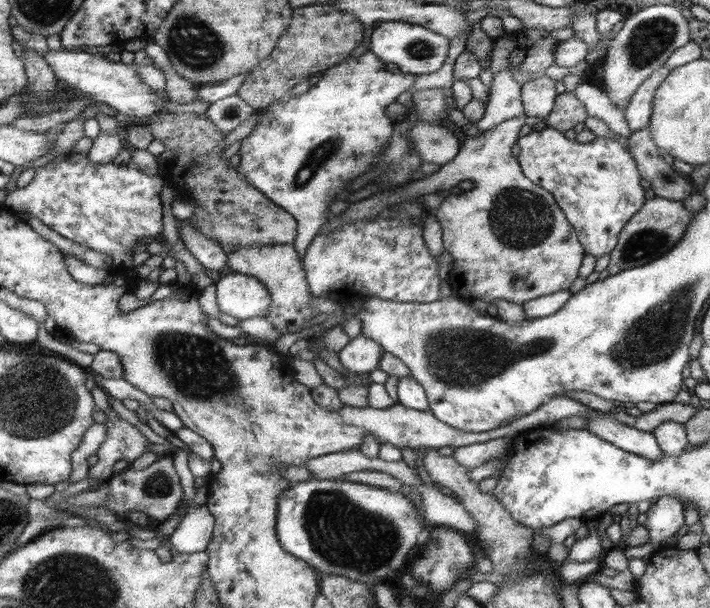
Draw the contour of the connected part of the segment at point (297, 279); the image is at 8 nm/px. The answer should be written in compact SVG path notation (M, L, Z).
M292 243L239 247L226 254L226 265L233 272L251 275L263 282L272 300L265 318L280 334L299 332L313 325L309 319L316 312L308 304L311 294L306 273Z

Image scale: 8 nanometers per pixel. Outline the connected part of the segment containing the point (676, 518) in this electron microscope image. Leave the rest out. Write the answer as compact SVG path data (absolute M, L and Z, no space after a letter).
M662 496L648 506L646 521L643 526L647 529L651 545L657 549L657 543L675 534L684 524L684 503L674 496Z

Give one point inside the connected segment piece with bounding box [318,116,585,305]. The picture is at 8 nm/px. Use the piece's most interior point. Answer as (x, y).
(509, 240)

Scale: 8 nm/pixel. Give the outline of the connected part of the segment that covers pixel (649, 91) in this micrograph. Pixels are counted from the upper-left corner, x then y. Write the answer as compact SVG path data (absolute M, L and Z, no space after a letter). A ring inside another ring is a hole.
M661 65L639 84L629 102L623 106L625 124L631 132L646 129L649 126L655 91L670 74L670 68Z

